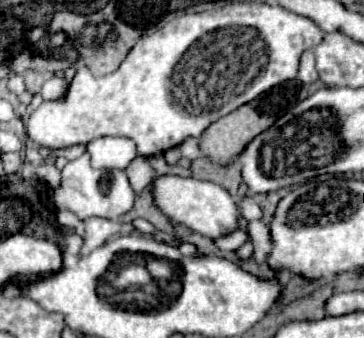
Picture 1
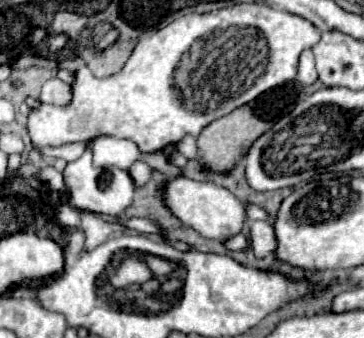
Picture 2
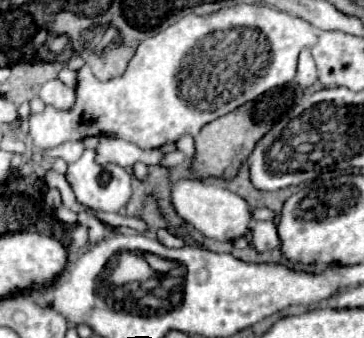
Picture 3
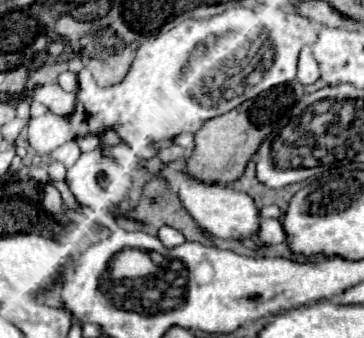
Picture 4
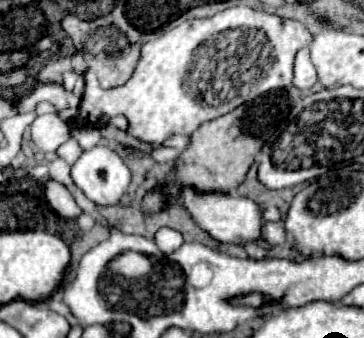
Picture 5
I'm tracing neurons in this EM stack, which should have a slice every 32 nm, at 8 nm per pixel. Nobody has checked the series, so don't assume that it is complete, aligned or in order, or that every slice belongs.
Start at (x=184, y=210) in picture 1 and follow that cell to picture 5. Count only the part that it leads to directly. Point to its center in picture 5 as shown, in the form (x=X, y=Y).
(x=231, y=219)

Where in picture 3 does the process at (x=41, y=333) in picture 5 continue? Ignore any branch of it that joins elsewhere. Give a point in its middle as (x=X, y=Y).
(x=42, y=331)

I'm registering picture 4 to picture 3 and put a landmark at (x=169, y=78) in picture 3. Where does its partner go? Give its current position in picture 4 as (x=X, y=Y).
(x=168, y=81)

